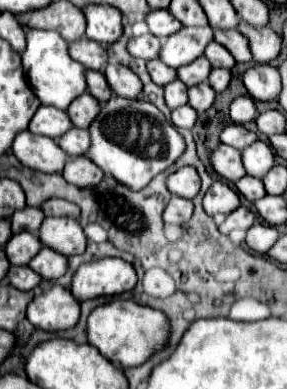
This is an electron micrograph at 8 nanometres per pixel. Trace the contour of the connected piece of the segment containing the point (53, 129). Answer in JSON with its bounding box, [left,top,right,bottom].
[29,106,71,138]

